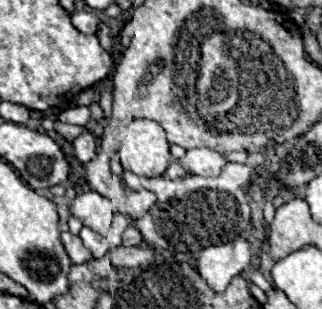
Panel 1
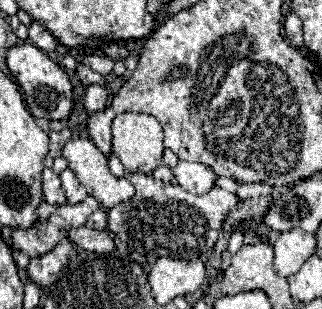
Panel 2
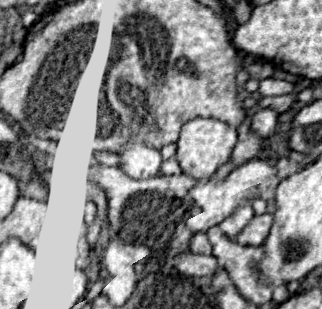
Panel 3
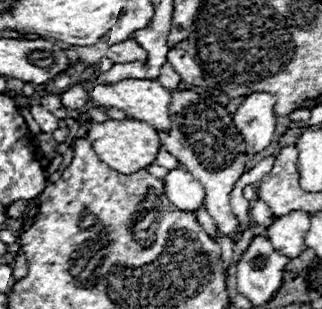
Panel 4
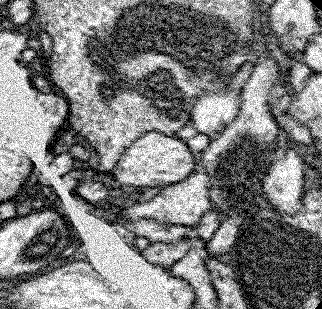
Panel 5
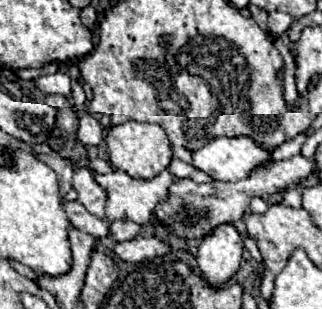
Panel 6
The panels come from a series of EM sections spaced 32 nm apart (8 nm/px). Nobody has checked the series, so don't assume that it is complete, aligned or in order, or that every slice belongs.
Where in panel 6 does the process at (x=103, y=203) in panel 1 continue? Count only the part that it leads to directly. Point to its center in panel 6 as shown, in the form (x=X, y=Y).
(x=128, y=199)

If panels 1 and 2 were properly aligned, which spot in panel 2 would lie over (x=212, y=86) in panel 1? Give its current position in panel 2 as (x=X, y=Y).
(x=225, y=109)

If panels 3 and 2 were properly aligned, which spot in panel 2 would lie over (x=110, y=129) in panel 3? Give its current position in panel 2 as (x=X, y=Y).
(x=236, y=155)

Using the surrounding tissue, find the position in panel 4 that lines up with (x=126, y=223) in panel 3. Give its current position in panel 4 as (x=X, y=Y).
(x=234, y=153)

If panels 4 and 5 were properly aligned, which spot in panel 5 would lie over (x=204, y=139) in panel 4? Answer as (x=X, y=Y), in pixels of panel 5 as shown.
(x=235, y=165)

